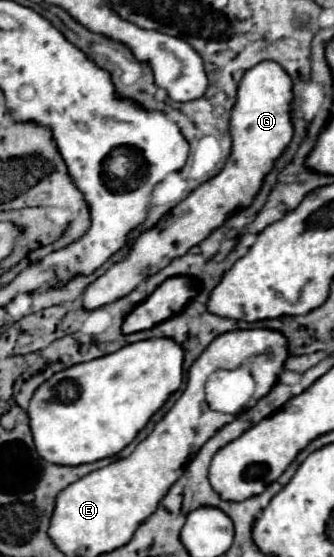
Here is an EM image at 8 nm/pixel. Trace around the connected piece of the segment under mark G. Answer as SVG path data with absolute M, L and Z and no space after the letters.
M261 62L251 68L237 90L237 102L231 110L231 138L233 152L227 158L223 170L193 190L183 202L179 202L161 222L143 232L131 246L129 256L113 264L101 278L97 278L83 294L83 306L87 310L111 304L129 292L133 292L143 280L163 270L171 260L187 254L193 246L201 244L213 230L225 224L233 214L253 204L259 194L265 176L273 170L273 162L287 150L293 140L293 80L277 62Z

